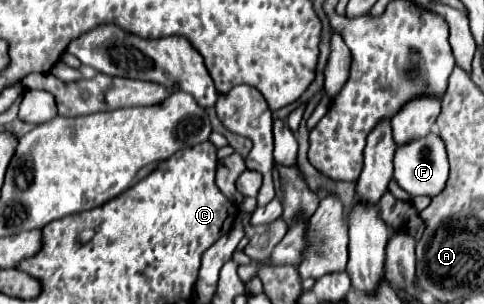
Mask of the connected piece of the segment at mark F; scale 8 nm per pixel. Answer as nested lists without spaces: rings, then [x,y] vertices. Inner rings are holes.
[[[429,133],[423,141],[413,141],[411,145],[403,145],[403,149],[395,151],[395,175],[393,179],[397,185],[409,193],[411,199],[425,195],[425,197],[435,197],[443,191],[445,181],[447,181],[447,153],[443,141],[437,137],[437,133]]]

